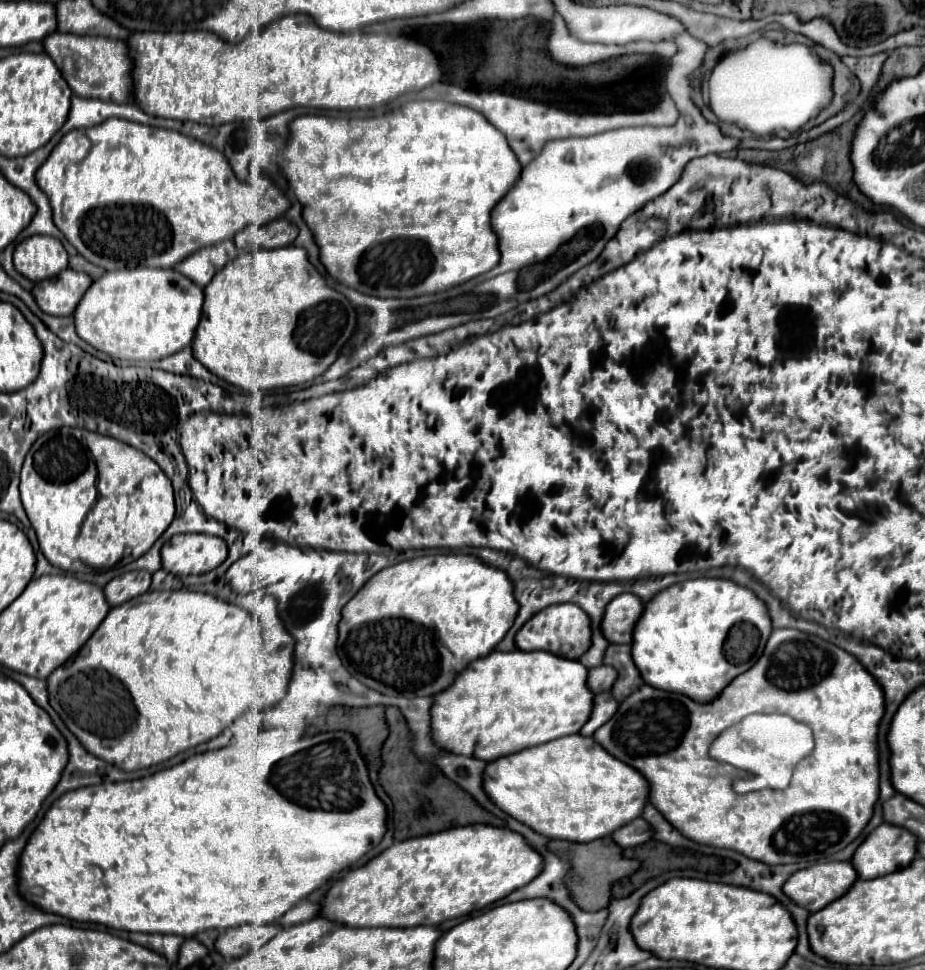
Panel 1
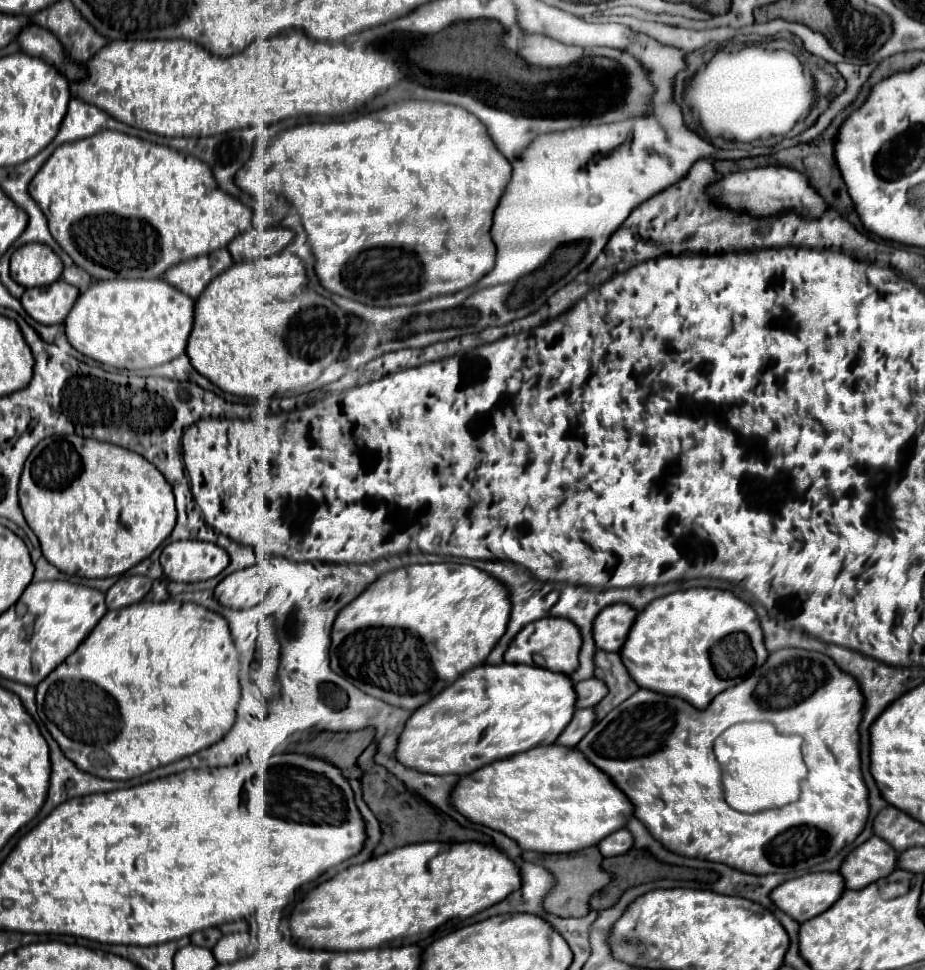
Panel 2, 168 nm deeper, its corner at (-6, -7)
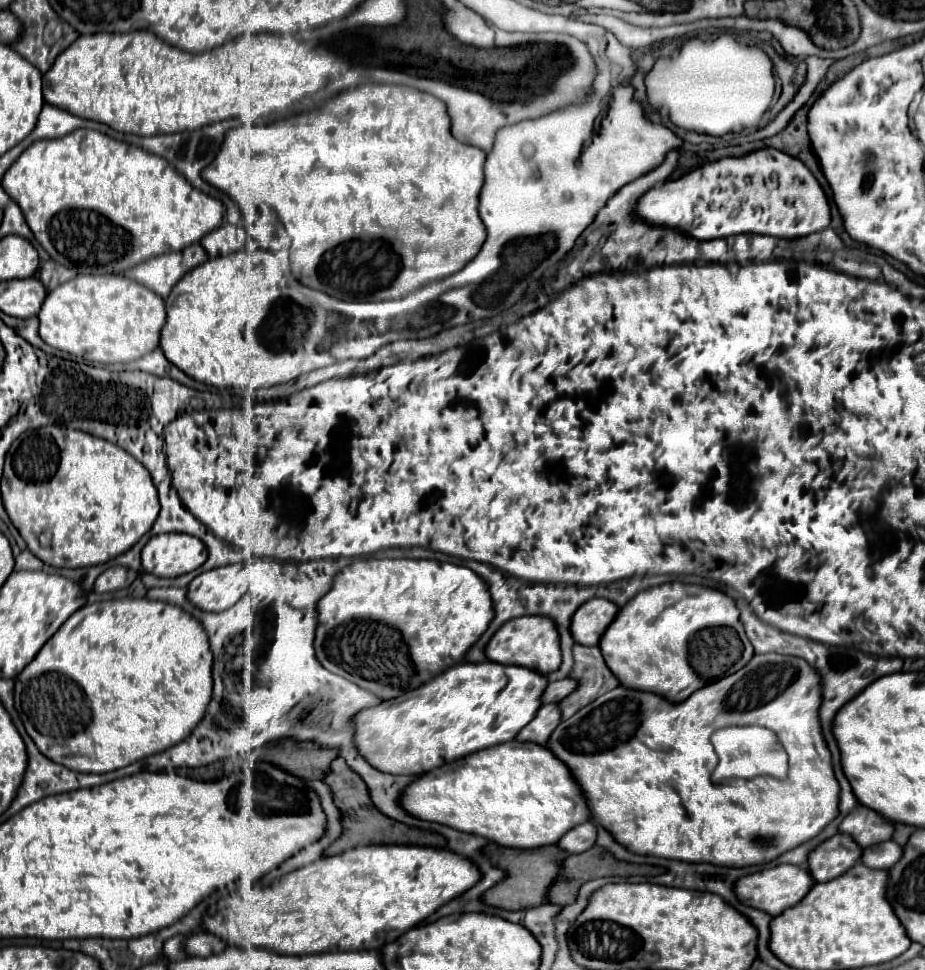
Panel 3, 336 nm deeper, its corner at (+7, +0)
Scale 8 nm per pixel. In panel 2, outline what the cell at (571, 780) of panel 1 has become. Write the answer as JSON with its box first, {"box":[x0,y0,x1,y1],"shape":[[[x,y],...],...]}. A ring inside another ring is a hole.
{"box":[453,745,635,853],"shape":[[[563,745],[529,749],[527,753],[517,753],[515,757],[495,761],[471,775],[461,777],[453,793],[453,805],[467,819],[503,831],[523,849],[533,849],[539,853],[575,853],[599,845],[599,841],[607,835],[623,829],[635,813],[629,797],[615,785],[615,781],[611,781],[607,773],[591,765],[591,761],[577,747]]]}

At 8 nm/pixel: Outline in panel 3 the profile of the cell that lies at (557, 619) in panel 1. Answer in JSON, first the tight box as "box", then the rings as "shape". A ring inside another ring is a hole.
{"box":[486,618,562,676],"shape":[[[514,618],[490,638],[490,644],[486,646],[486,658],[490,658],[496,664],[504,666],[526,666],[542,676],[558,670],[562,654],[560,654],[560,644],[558,644],[558,632],[554,630],[554,622],[550,618]]]}

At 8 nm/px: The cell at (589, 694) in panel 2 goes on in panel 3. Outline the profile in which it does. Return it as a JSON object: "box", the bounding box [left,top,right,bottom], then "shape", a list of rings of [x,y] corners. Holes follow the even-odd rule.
{"box":[542,678,574,704],"shape":[[[568,678],[566,680],[556,680],[556,682],[550,682],[542,694],[542,704],[548,704],[548,702],[556,702],[558,698],[564,698],[566,694],[570,694],[570,690],[574,690],[574,682],[570,682]]]}

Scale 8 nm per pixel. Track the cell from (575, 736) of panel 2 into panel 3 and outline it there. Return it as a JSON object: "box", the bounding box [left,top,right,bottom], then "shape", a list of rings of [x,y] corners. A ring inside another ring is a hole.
{"box":[516,704,560,744],"shape":[[[542,704],[540,710],[536,712],[536,716],[530,720],[530,724],[526,724],[516,740],[522,742],[534,742],[534,744],[546,744],[546,740],[550,738],[554,726],[558,726],[560,722],[560,714],[558,714],[558,706],[556,704]]]}

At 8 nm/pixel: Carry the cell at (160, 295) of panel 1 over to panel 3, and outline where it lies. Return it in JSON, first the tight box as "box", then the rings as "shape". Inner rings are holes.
{"box":[38,274,166,364],"shape":[[[78,274],[48,292],[38,312],[40,338],[62,352],[100,364],[132,362],[158,346],[166,320],[164,300],[152,290],[114,274]]]}

